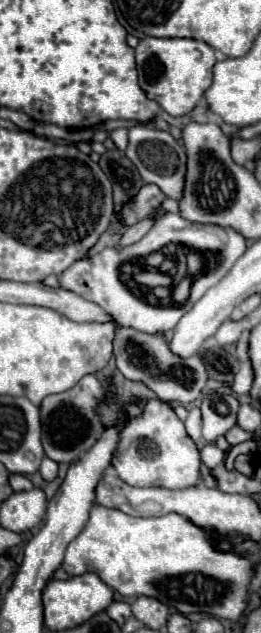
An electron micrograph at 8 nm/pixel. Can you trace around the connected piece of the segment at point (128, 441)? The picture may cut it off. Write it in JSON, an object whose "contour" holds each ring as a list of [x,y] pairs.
{"contour":[[[154,398],[146,400],[138,416],[128,412],[128,426],[120,430],[120,442],[110,464],[114,466],[118,478],[130,486],[188,488],[200,484],[200,454],[196,444],[186,434],[184,424],[174,410],[166,402]]]}

